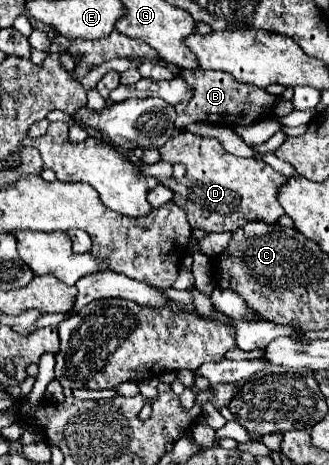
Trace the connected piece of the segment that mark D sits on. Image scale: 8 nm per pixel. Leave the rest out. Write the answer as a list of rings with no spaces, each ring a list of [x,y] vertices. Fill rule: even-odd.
[[[184,130],[160,148],[160,160],[170,164],[180,162],[186,166],[184,178],[162,180],[162,186],[174,192],[172,200],[188,214],[192,230],[200,228],[206,232],[232,232],[250,220],[272,224],[284,214],[276,194],[286,182],[286,176],[272,170],[264,160],[240,158],[226,152],[214,138],[198,138]]]

